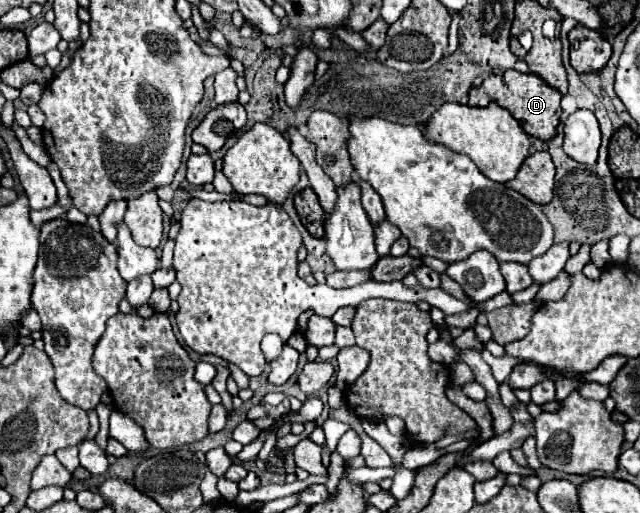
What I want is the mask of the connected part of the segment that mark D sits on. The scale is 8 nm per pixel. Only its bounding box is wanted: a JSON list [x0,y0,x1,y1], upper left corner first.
[469,70,561,140]

